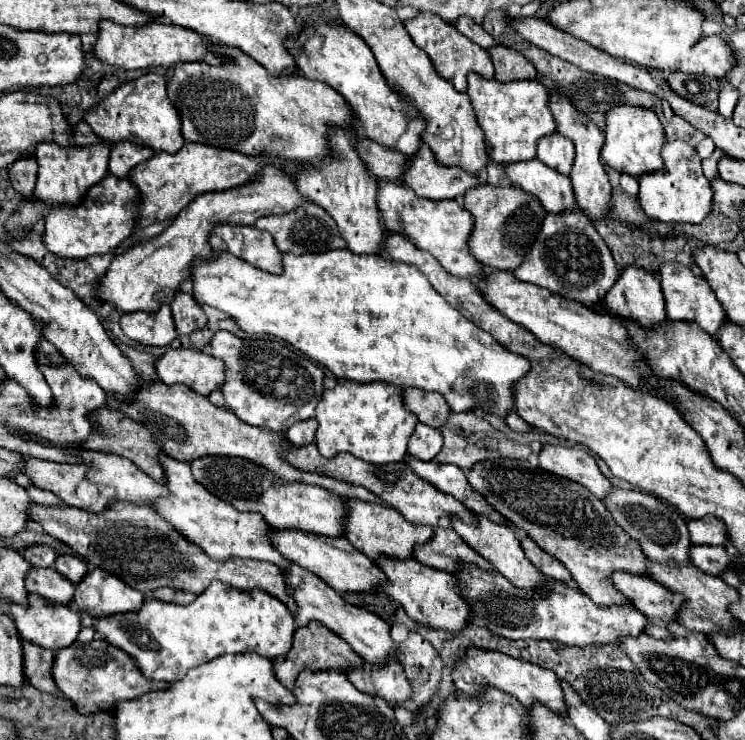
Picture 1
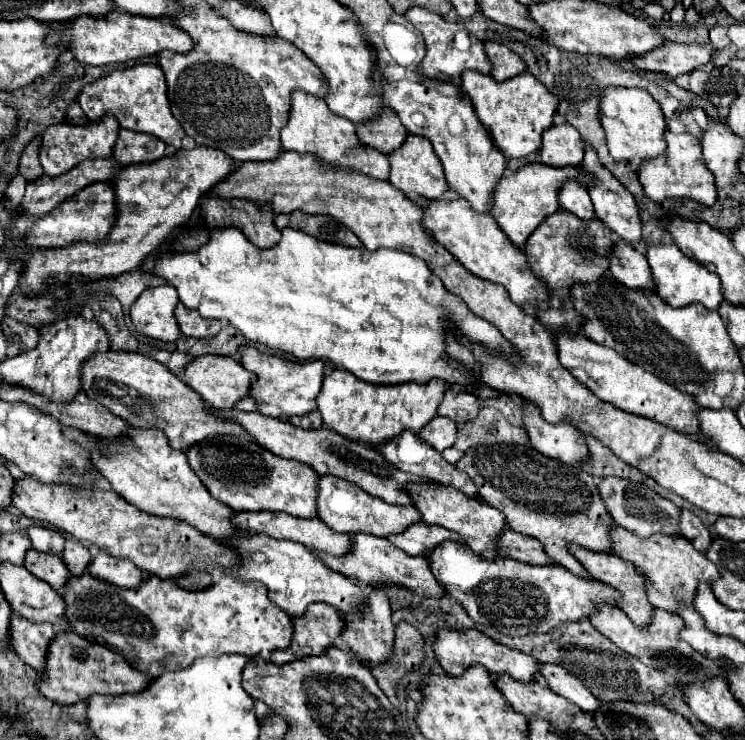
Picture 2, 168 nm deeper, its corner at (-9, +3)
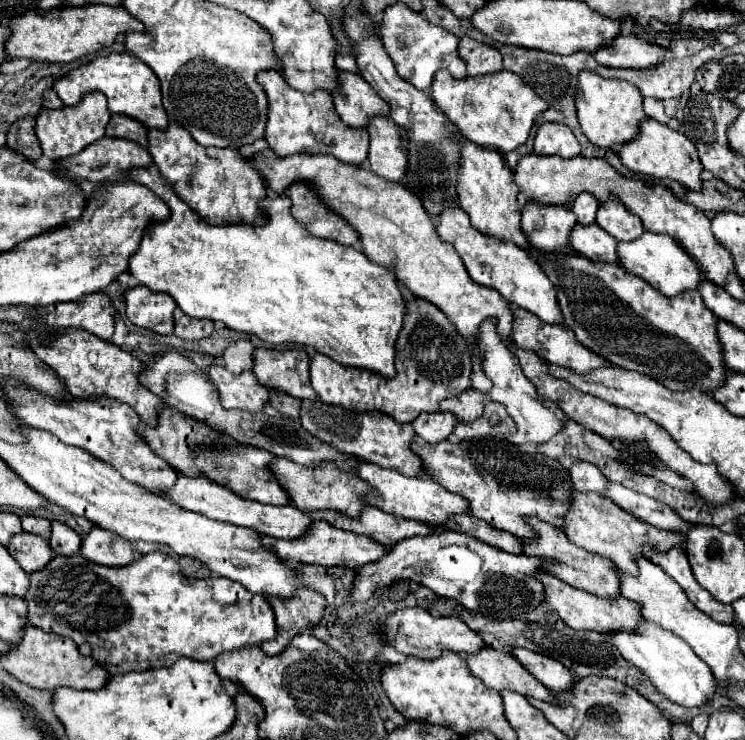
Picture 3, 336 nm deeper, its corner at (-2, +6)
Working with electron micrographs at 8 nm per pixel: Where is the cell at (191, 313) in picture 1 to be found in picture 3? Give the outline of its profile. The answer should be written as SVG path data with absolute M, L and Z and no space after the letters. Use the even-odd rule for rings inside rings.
M179 307L175 309L175 335L187 341L197 341L213 333L213 321L209 319L189 319Z

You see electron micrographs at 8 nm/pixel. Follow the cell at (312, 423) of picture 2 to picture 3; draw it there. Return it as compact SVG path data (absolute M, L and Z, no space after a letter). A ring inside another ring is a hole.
M271 391L269 403L277 411L281 411L285 417L291 417L291 419L299 417L299 405L301 405L301 401L295 399L295 397L291 397L291 395L283 395L281 391Z

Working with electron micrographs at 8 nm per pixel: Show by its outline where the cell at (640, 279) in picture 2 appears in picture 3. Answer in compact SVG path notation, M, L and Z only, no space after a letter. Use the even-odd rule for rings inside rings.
M575 225L571 231L571 245L577 253L603 263L619 263L617 241L599 225Z

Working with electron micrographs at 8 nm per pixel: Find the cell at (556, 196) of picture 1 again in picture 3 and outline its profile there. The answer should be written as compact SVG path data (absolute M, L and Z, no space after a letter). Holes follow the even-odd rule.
M581 193L581 195L573 201L573 205L571 205L571 211L577 215L577 221L579 221L581 225L591 225L591 223L595 223L595 213L597 213L597 209L599 209L599 201L597 201L593 195L589 195L589 193Z

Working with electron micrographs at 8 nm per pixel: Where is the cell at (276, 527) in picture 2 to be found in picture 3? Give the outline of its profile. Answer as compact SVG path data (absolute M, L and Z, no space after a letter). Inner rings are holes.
M177 471L177 481L171 489L167 489L163 493L167 499L171 499L175 505L181 505L189 511L201 513L209 519L215 521L225 521L231 525L241 525L241 527L249 527L261 535L269 535L275 539L295 539L307 533L307 525L309 519L305 519L305 513L301 513L297 507L287 505L287 507L277 507L277 505L263 505L251 499L245 499L237 493L233 493L229 487L219 485L217 481L209 479L207 475L185 475Z

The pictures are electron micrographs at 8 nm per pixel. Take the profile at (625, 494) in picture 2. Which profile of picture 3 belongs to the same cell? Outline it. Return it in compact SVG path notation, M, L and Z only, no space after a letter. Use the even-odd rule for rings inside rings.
M575 461L573 465L569 465L569 477L571 483L577 491L595 491L601 495L601 487L605 487L605 483L609 483L597 465L587 463L587 461Z

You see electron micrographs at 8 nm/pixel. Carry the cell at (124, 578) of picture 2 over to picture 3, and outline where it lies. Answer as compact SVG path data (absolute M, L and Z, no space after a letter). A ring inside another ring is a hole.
M97 525L91 529L91 533L85 535L79 553L89 561L107 567L125 567L135 559L135 551L129 541Z

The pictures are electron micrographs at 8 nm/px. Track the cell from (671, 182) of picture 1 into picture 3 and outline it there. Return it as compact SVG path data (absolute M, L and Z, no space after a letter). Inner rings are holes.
M643 119L639 125L639 135L635 139L631 139L631 143L625 143L625 147L619 149L619 159L621 163L631 169L637 175L645 175L645 177L667 177L667 179L675 179L681 185L689 187L689 189L701 189L701 161L697 157L697 149L695 145L681 133L681 131L673 131L669 129L665 123L659 123L655 119Z

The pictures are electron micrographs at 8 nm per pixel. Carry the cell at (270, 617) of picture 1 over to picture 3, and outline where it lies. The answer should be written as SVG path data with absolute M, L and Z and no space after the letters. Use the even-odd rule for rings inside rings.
M151 551L151 553L143 555L141 559L137 559L135 563L129 563L125 567L101 567L97 563L89 563L81 555L69 555L69 557L55 555L43 569L29 575L29 587L27 587L27 593L25 593L23 601L27 603L27 621L29 621L29 625L39 627L39 629L43 629L47 633L57 633L59 637L69 637L69 639L75 641L75 645L89 643L91 649L93 649L91 657L97 659L97 663L101 663L111 675L127 673L127 671L145 671L145 669L169 667L179 657L189 657L189 659L195 659L195 661L213 661L223 651L235 651L235 649L241 649L241 647L247 647L247 645L261 645L263 641L273 639L273 635L277 635L273 609L269 607L269 601L263 595L253 595L251 591L241 587L241 583L233 583L231 579L225 579L225 577L187 579L179 571L179 563L175 559L171 559L167 553L161 553L161 551Z

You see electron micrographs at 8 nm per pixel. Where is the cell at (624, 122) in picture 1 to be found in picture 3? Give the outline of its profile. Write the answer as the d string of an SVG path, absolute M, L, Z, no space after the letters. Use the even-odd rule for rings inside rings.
M591 71L579 73L579 93L575 95L575 103L585 137L593 145L613 151L635 139L635 135L639 135L639 123L647 117L643 111L643 97L635 85L621 79L607 79Z

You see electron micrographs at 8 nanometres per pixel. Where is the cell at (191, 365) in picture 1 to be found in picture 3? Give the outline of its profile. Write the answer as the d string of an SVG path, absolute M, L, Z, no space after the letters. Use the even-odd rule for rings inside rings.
M211 367L209 377L213 379L221 405L225 409L239 409L249 413L261 413L269 401L269 391L257 381L251 371L233 375L225 367Z

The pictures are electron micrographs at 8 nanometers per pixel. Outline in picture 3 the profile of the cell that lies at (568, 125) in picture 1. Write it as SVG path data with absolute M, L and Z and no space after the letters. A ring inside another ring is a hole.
M619 199L601 203L597 211L597 225L603 227L617 241L633 241L645 231L641 219L631 215Z

